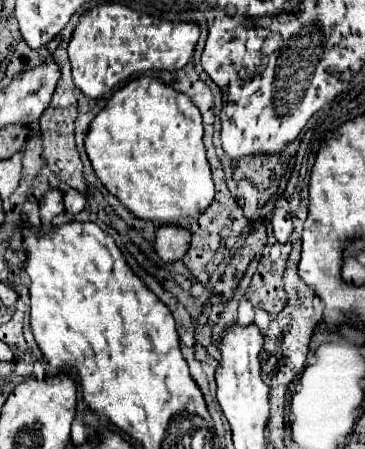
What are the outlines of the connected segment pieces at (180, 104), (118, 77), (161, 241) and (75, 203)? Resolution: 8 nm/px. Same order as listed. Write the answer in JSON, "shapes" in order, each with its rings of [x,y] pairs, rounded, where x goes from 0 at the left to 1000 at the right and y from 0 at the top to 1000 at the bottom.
{"shapes":[[[[375,171],[310,207],[288,243],[255,265],[233,305],[233,336],[288,421],[315,434],[364,483],[419,497],[496,501],[501,488],[534,488],[578,457],[589,439],[578,376],[556,327],[556,274],[534,229],[447,189],[419,171]]],[[[277,7],[233,33],[200,69],[184,118],[195,136],[200,185],[244,220],[277,220],[321,185],[403,158],[485,158],[512,145],[545,87],[534,51],[468,51],[414,42],[332,7]]],[[[441,501],[430,510],[425,528],[425,563],[441,581],[474,586],[501,577],[501,528],[507,528],[507,559],[518,555],[518,514],[501,506],[468,506],[468,501]]],[[[184,421],[184,425],[178,425],[173,448],[178,448],[178,470],[195,474],[195,479],[227,470],[233,457],[238,457],[238,443],[233,443],[216,425],[200,425],[200,421]]]]}

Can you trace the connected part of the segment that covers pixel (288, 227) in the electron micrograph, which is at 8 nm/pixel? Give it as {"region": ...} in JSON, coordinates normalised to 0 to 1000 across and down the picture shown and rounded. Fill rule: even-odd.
{"region":[[[753,465],[742,501],[748,501],[748,519],[753,519],[764,541],[792,537],[797,519],[803,519],[803,497],[797,497],[797,483],[792,483],[792,474],[781,465]]]}

